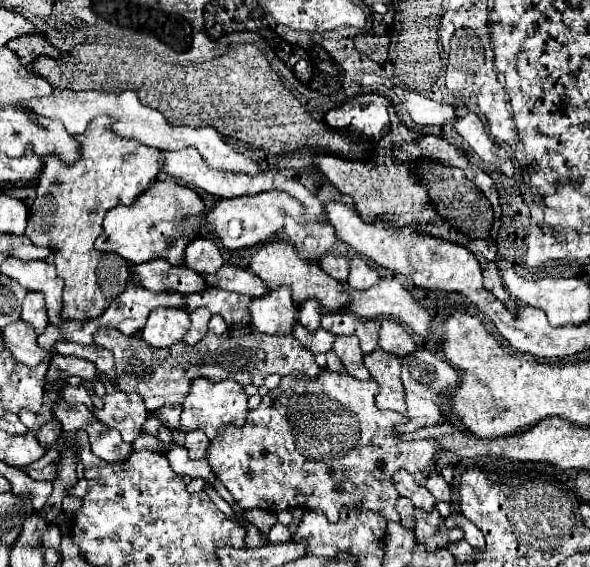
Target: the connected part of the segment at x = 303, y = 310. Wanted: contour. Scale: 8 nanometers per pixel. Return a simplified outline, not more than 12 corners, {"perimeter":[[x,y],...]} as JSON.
{"perimeter":[[314,299],[306,301],[298,311],[300,321],[308,331],[320,327],[320,311]]}

